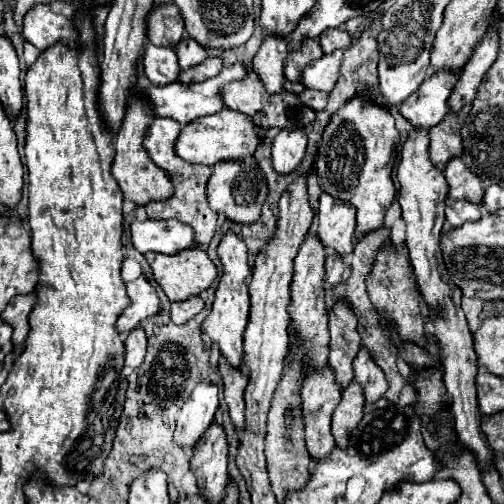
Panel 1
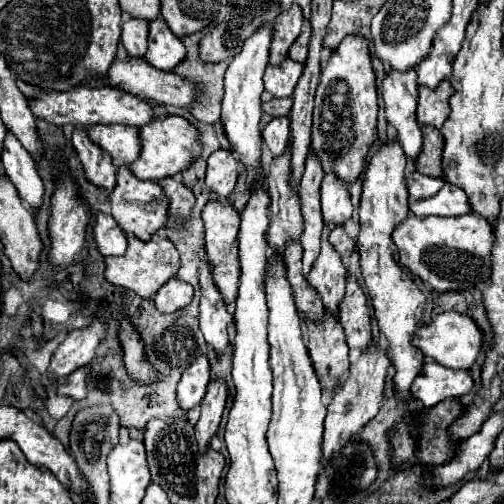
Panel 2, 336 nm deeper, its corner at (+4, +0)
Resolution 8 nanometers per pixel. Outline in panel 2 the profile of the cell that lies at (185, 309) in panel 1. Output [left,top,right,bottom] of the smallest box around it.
[154,278,194,314]

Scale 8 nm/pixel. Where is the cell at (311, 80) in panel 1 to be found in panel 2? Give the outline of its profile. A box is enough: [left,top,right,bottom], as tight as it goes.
[264,60,304,98]

